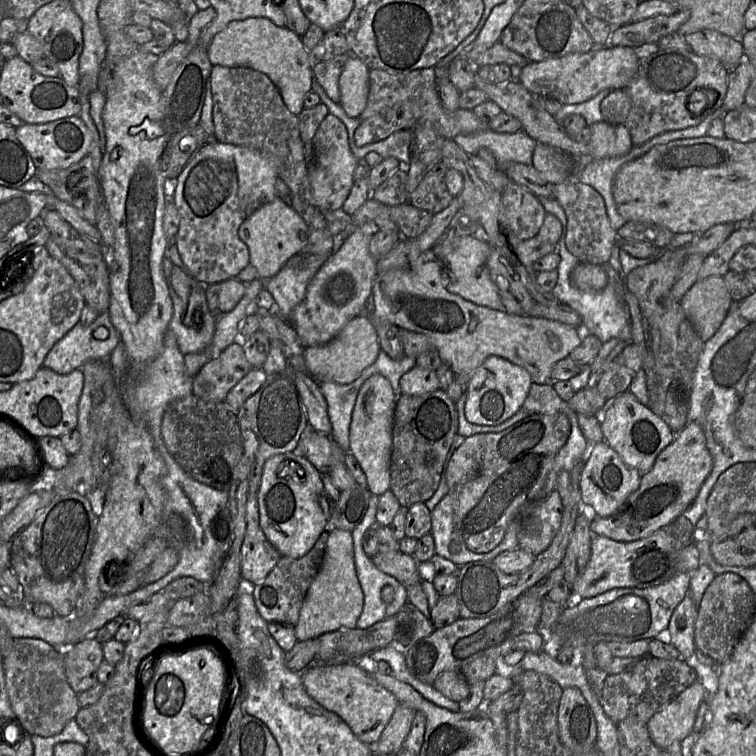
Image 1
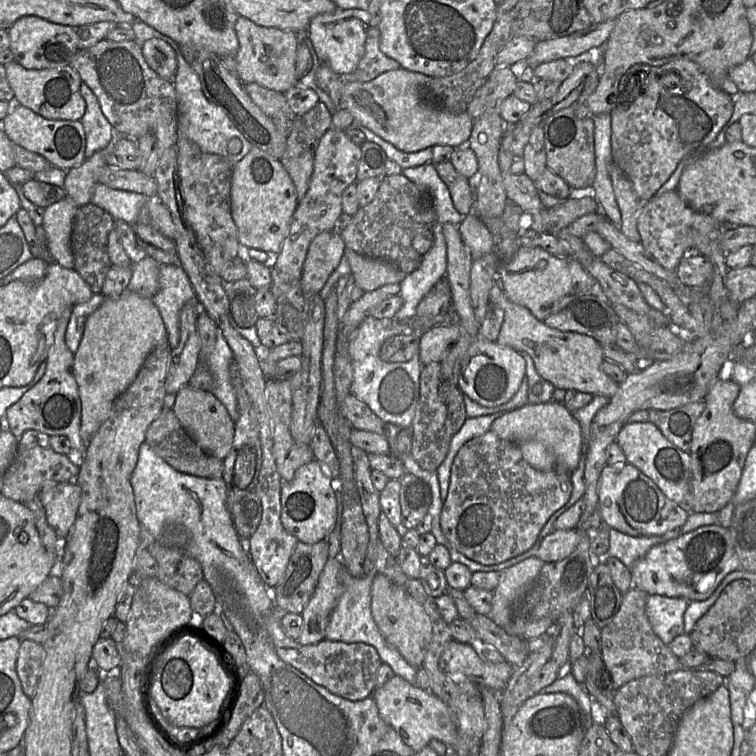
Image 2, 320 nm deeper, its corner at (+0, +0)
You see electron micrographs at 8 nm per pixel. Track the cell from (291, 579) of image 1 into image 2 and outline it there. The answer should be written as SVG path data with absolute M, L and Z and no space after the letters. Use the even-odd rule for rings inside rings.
M298 541L279 584L272 589L275 608L280 612L301 614L312 596L329 557L328 544Z

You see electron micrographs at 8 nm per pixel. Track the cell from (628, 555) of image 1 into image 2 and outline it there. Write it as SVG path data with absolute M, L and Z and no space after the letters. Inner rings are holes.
M711 524L651 547L630 570L632 587L646 591L648 595L661 594L702 601L712 595L727 574L742 569L731 530Z

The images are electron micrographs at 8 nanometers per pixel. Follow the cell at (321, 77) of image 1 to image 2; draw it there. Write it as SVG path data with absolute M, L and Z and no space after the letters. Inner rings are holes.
M369 27L365 41L365 53L356 70L345 75L346 81L369 82L380 74L401 68L400 64L386 56L380 50L380 31L378 27Z

